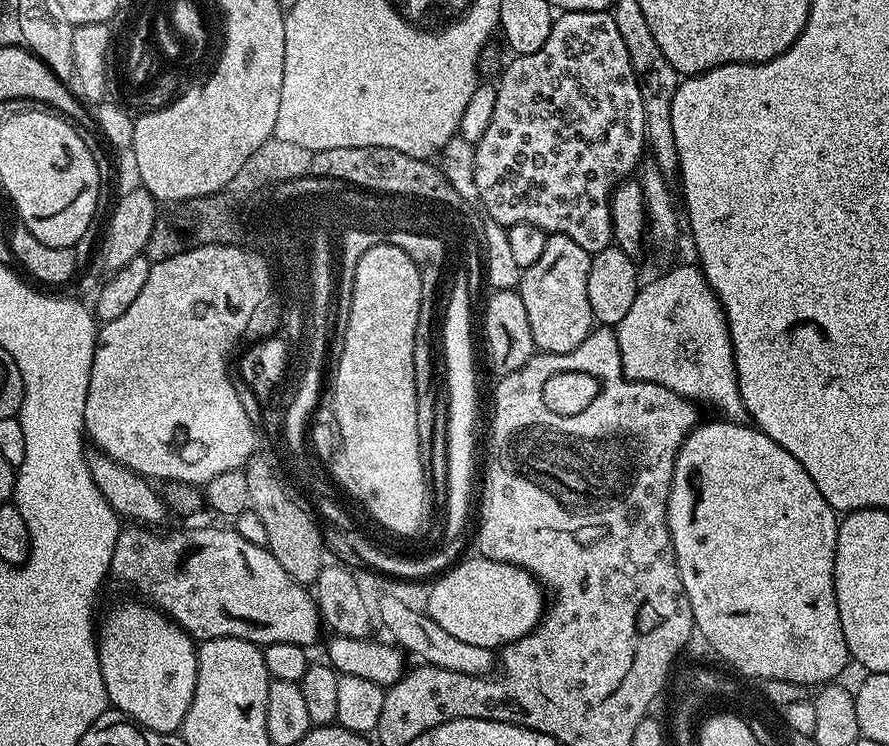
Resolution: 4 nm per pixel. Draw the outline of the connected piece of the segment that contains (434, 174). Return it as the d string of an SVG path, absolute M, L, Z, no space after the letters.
M334 146L334 150L318 150L311 153L308 157L309 173L313 177L320 177L322 179L336 179L338 182L346 183L353 188L367 190L369 193L375 193L379 188L392 188L392 192L420 192L420 196L440 196L440 200L456 200L456 191L454 186L450 186L450 182L445 178L443 172L431 159L419 160L410 154L402 154L402 150L390 150L386 146Z

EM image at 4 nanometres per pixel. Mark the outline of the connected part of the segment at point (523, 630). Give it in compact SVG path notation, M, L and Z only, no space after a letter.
M461 559L436 580L441 579L428 592L426 611L446 634L454 634L454 638L470 642L470 646L496 650L513 640L520 640L540 625L546 611L546 592L540 581L525 568L475 559Z

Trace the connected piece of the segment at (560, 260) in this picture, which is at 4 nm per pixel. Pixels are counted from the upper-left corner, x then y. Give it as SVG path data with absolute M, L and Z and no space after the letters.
M549 235L546 250L538 257L534 266L523 269L518 291L526 306L526 318L530 318L530 334L534 334L534 342L541 353L566 354L578 346L592 333L594 321L590 310L590 298L586 298L586 278L590 278L592 256L574 238Z

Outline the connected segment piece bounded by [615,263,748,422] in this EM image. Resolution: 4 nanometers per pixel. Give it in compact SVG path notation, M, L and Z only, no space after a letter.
M695 263L692 264L680 264L677 268L670 269L665 276L650 281L645 288L643 285L637 291L634 306L630 306L630 314L626 314L626 318L622 318L622 322L615 329L624 376L631 381L641 380L666 386L666 390L674 390L674 394L685 396L700 406L713 404L725 412L721 413L729 421L747 421L748 411L738 390L736 363L732 357L732 339L728 333L724 309L712 293L712 287L708 285L703 271Z

